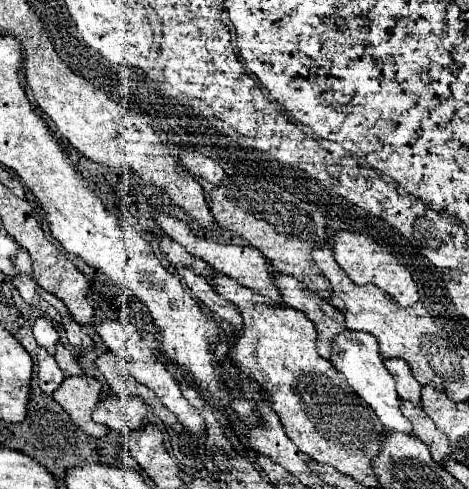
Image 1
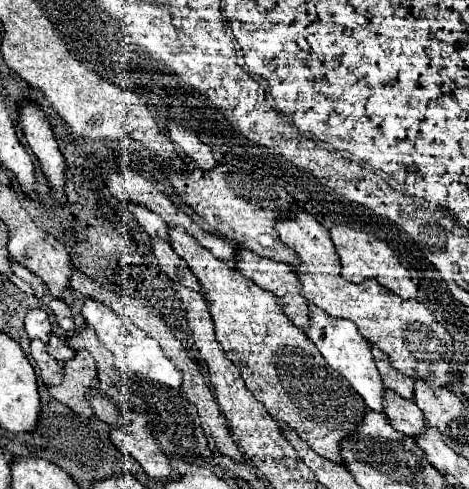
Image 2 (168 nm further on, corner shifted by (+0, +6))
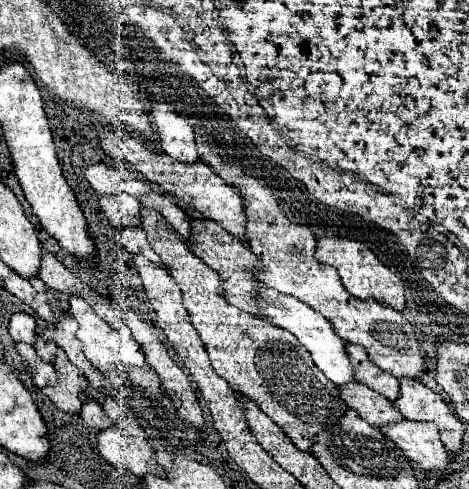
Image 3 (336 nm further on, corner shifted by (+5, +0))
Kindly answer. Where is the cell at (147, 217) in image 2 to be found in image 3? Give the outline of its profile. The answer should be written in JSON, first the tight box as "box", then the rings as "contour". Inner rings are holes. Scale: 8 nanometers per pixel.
{"box":[100,195,142,227],"contour":[[[132,195],[100,197],[100,207],[116,227],[140,227],[142,205]]]}

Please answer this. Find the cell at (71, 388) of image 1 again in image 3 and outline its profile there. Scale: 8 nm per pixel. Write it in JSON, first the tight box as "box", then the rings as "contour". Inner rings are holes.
{"box":[42,349,86,413],"contour":[[[58,349],[56,357],[54,357],[54,367],[58,373],[58,383],[54,387],[44,387],[42,393],[50,397],[50,401],[66,411],[66,413],[78,413],[82,407],[80,401],[80,391],[86,383],[86,377],[82,375],[82,371],[70,363],[70,359],[66,357],[66,353],[62,349]]]}

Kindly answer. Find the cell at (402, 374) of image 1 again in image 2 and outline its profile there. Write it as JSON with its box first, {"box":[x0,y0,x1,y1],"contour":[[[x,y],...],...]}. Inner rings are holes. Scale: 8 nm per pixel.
{"box":[371,345,415,399],"contour":[[[371,345],[371,351],[373,351],[375,363],[377,363],[377,369],[379,369],[379,375],[381,375],[383,383],[385,383],[385,387],[393,389],[397,395],[401,395],[405,399],[411,399],[413,397],[413,383],[415,383],[415,379],[411,379],[411,377],[399,373],[397,369],[393,369],[389,365],[387,355],[379,347]]]}

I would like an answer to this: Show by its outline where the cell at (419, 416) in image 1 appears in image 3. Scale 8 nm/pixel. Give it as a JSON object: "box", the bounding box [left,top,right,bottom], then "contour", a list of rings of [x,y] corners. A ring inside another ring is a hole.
{"box":[340,381,404,427],"contour":[[[358,381],[340,387],[340,397],[348,407],[356,409],[358,415],[362,415],[362,419],[366,419],[370,425],[382,427],[404,419],[386,397],[382,397],[380,393]]]}

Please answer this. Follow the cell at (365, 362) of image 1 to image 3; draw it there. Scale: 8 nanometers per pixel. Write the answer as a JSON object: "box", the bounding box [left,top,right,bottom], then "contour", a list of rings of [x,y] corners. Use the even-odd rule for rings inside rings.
{"box":[260,289,354,387],"contour":[[[260,289],[260,307],[262,307],[262,315],[278,325],[288,329],[300,343],[302,347],[312,355],[316,367],[338,387],[354,381],[354,371],[352,371],[352,361],[348,359],[346,353],[346,343],[336,335],[334,327],[328,323],[328,319],[324,319],[324,315],[320,315],[318,311],[314,311],[312,307],[308,307],[306,303],[302,303],[300,299],[292,297],[292,295],[284,295],[276,289]]]}

